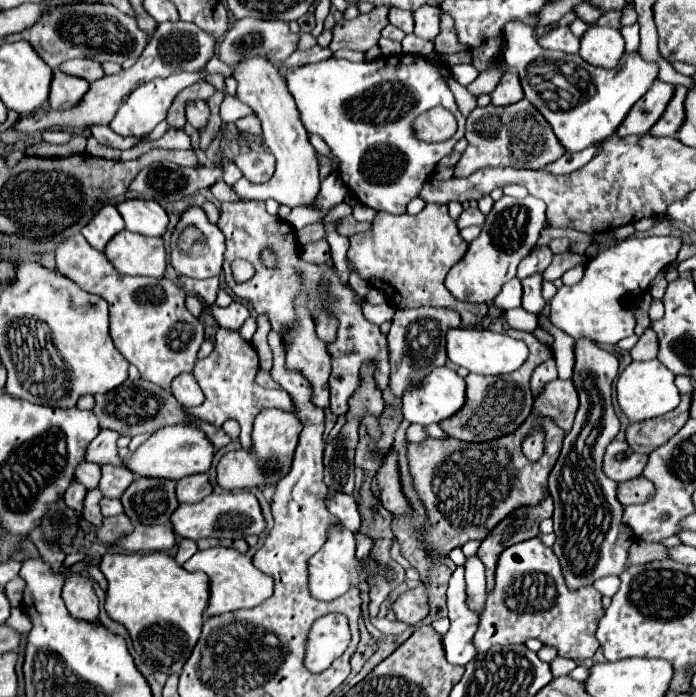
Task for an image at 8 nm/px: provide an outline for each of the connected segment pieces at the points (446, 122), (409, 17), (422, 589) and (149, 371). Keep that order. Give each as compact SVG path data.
M437 106L417 116L413 128L419 140L427 140L429 143L441 142L455 132L457 122L451 112L447 112L442 106Z
M391 8L389 12L389 22L397 28L401 28L405 34L411 34L413 32L413 12L407 12L407 10L399 10L399 8Z
M423 582L421 586L399 594L399 598L393 604L393 612L395 612L397 620L401 620L401 622L405 622L409 626L419 624L429 614L427 590L429 590L429 586Z
M73 234L65 238L57 246L57 272L79 284L83 290L91 294L99 294L109 302L109 316L111 316L111 338L119 352L139 368L141 378L153 382L161 388L169 388L171 380L183 372L191 372L197 360L197 352L205 340L205 326L199 318L191 316L185 308L185 290L165 278L139 278L139 276L125 276L117 274L117 270L109 264L103 252L91 248L83 234Z

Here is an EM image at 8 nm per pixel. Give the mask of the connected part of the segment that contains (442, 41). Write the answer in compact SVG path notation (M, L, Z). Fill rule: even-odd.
M443 14L441 16L441 32L435 38L435 52L455 54L461 50L467 50L467 48L463 48L463 44L459 44L459 40L455 36L455 20L451 20L451 16Z

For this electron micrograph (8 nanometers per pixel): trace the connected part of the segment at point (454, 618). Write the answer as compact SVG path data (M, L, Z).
M459 566L453 576L449 578L449 590L447 590L447 608L449 608L449 620L451 628L443 636L445 656L451 664L465 666L471 662L477 652L473 646L473 636L477 628L477 616L469 612L465 606L465 580L463 580L463 568Z

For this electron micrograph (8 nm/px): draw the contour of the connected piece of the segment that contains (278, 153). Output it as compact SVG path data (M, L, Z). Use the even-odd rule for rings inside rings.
M255 56L251 60L243 60L233 66L233 78L237 80L237 98L253 108L263 126L263 142L269 152L277 158L277 170L269 182L251 184L241 178L233 190L245 200L277 200L283 206L297 208L307 206L315 208L315 200L319 196L319 164L315 156L315 148L309 144L309 134L299 120L299 112L295 108L295 100L287 90L285 80L279 76L279 66L273 66L265 56Z

